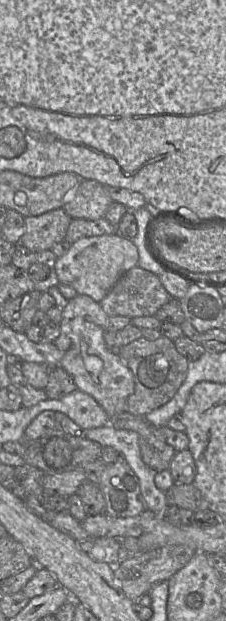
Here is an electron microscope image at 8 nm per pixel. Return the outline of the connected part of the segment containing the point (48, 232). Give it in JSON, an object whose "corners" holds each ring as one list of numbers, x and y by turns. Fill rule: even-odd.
{"corners":[[63,208,25,217,25,232,20,238,20,244,35,253,50,250,65,240,71,220]]}

